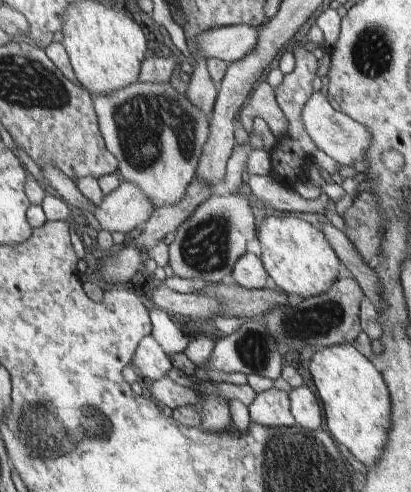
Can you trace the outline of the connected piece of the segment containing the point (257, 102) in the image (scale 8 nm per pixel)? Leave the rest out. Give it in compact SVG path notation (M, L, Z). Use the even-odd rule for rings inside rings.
M267 81L261 82L252 91L244 106L241 121L249 135L257 117L261 117L267 123L275 137L281 137L287 131L288 121L278 104L276 91Z

